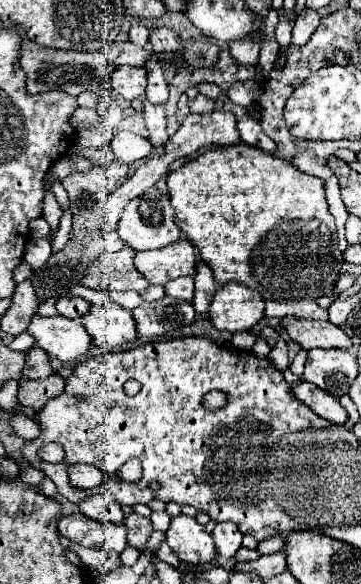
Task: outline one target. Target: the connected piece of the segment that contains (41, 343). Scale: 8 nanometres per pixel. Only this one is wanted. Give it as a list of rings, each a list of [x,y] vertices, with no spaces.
[[[33,316],[27,332],[35,338],[37,348],[61,362],[81,358],[91,346],[91,336],[85,326],[79,320],[67,320],[65,316]]]

